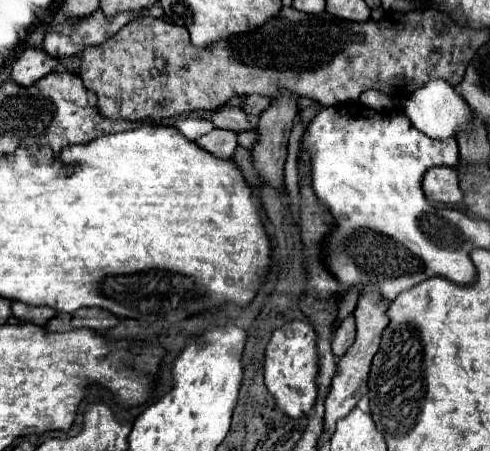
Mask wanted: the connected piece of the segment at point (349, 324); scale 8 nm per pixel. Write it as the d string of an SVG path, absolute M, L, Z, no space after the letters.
M347 316L333 336L333 354L341 358L347 352L347 348L353 344L353 340L355 340L355 320L353 316Z

